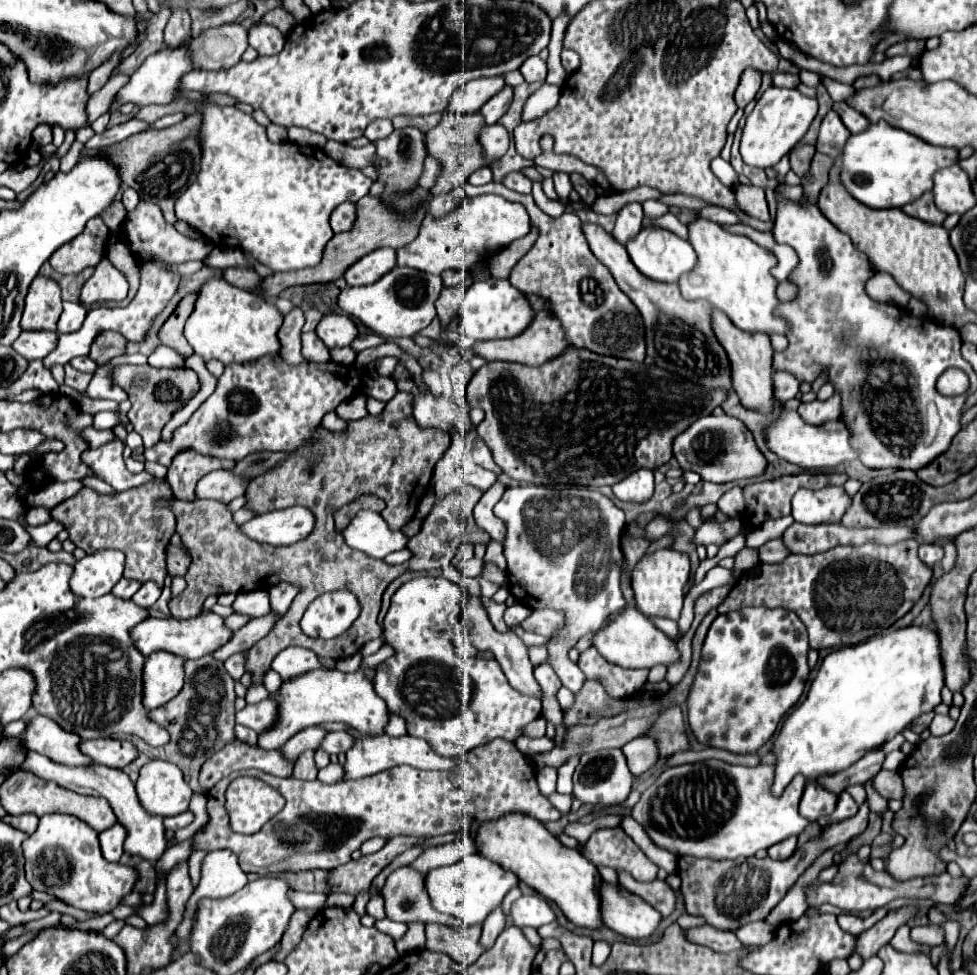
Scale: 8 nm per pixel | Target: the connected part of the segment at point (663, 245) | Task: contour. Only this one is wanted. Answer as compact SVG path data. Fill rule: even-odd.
M643 228L637 234L637 238L627 242L627 252L633 264L637 266L637 270L657 282L667 282L667 284L679 282L679 276L691 272L691 268L697 266L697 256L693 246L665 228Z

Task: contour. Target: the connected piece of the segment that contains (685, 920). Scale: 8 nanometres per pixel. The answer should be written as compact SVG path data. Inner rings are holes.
M683 914L683 916L677 920L677 924L679 924L681 928L689 930L689 928L695 928L695 926L705 926L707 922L705 922L701 916L689 916L689 914Z

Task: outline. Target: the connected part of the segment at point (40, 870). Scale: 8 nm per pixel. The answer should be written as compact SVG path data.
M47 814L39 820L39 828L23 842L25 872L33 890L49 892L61 898L65 904L81 910L109 912L121 896L129 894L137 872L129 866L111 864L101 856L99 840L93 828L69 814Z

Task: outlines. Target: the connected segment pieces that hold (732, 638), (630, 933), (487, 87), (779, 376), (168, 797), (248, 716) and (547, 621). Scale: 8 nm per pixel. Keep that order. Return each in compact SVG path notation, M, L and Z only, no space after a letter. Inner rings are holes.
M747 606L729 614L719 614L707 632L699 672L687 700L687 718L697 740L735 754L757 752L775 734L783 716L803 694L809 678L807 650L809 644L805 624L791 610Z
M607 882L601 884L601 912L607 928L631 940L653 938L663 920L663 916L639 896L627 892L623 886L611 886Z
M505 76L469 80L463 88L455 90L455 94L449 100L447 110L449 112L463 112L463 114L477 112L491 96L495 96L503 88L505 88Z
M777 372L775 374L775 396L779 394L781 400L791 400L799 394L801 388L801 380L795 380L795 376L791 376L791 372Z
M151 760L141 768L137 796L149 814L177 816L187 810L191 794L193 790L175 764Z
M263 700L257 704L247 704L235 714L237 724L243 724L255 732L265 732L277 718L277 704L273 700Z
M539 608L533 610L527 620L523 620L523 630L541 634L545 638L551 638L551 632L557 632L563 628L563 612L555 612L549 608Z

